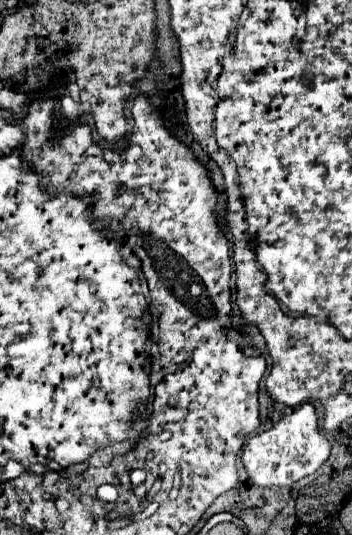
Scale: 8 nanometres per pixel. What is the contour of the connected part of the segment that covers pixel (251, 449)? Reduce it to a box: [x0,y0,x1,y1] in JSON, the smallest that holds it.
[242,404,330,486]

